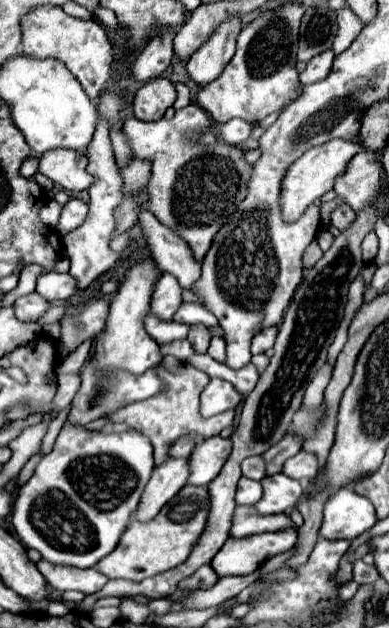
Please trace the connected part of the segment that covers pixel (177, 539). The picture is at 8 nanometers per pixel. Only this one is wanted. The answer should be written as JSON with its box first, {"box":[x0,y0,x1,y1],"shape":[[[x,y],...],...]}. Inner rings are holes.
{"box":[97,484,209,582],"shape":[[[185,484],[175,498],[171,498],[161,512],[149,520],[149,522],[133,522],[129,524],[129,530],[121,536],[121,542],[117,544],[117,550],[109,554],[109,558],[103,558],[97,564],[97,570],[105,574],[107,578],[125,578],[133,582],[141,582],[143,578],[149,578],[153,574],[173,570],[173,566],[179,566],[189,558],[193,546],[197,544],[197,538],[201,536],[201,530],[205,530],[205,520],[209,518],[209,492],[205,486],[191,486]]]}

